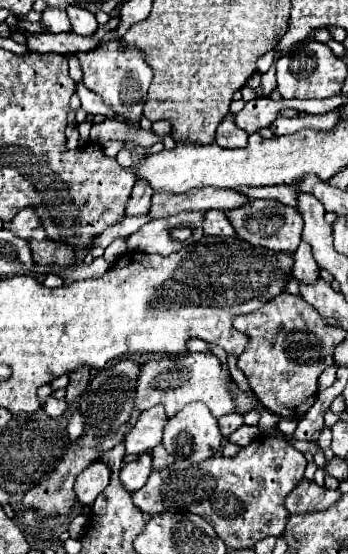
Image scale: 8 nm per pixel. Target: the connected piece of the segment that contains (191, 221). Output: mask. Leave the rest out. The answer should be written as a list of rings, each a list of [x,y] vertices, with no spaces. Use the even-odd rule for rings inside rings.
[[[181,213],[167,219],[149,221],[149,225],[143,225],[137,233],[125,239],[127,249],[167,257],[185,245],[199,241],[203,237],[201,223],[203,213]]]

